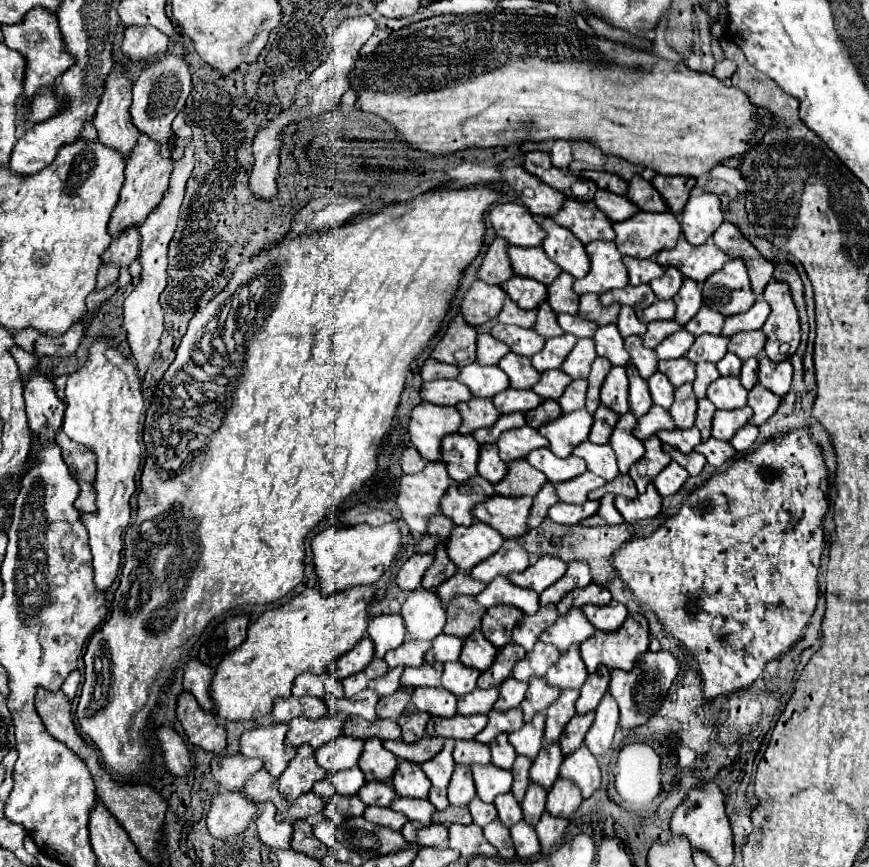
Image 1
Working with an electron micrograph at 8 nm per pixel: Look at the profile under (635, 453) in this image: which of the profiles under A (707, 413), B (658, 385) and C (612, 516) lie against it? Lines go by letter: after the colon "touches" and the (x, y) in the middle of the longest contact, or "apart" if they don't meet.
A: apart
B: apart
C: apart

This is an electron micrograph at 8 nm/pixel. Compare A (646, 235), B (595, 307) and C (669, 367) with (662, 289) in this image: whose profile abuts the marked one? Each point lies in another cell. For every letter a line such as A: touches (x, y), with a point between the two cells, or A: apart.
A: apart
B: apart
C: apart

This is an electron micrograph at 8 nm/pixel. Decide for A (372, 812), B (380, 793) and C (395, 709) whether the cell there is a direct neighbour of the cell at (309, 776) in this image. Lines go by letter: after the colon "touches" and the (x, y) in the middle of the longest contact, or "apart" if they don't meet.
A: apart
B: apart
C: apart

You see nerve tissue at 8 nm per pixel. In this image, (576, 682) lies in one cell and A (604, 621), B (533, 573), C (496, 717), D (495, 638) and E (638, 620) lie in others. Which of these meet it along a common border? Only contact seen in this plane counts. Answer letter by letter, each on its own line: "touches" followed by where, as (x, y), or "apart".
A: apart
B: apart
C: apart
D: apart
E: touches (582, 659)

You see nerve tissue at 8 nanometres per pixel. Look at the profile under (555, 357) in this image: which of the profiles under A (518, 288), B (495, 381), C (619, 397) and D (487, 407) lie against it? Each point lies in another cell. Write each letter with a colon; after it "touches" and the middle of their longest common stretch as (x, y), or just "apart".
A: apart
B: apart
C: apart
D: apart

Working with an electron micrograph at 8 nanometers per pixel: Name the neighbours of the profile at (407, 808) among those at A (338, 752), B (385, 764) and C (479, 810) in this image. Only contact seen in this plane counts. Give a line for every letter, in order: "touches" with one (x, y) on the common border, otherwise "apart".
A: apart
B: apart
C: apart

